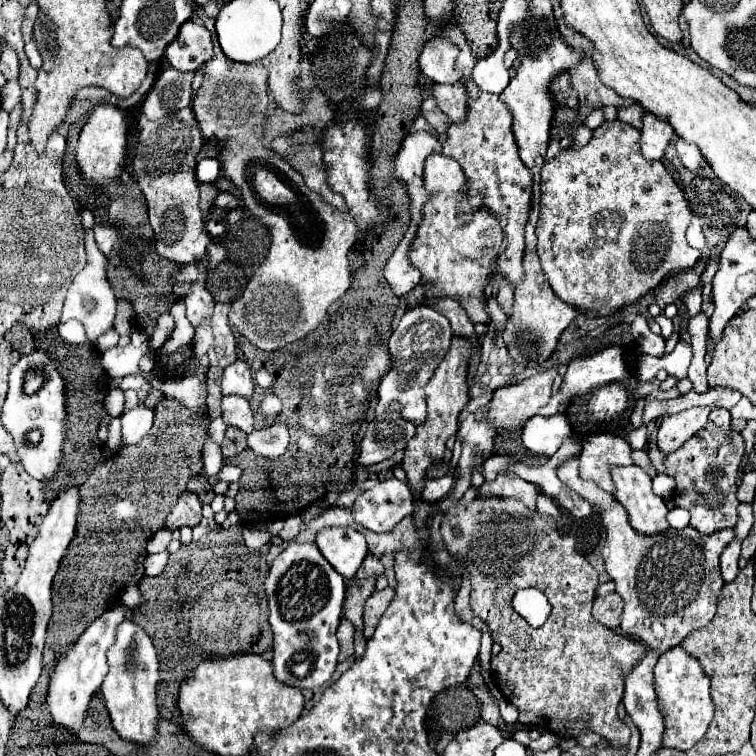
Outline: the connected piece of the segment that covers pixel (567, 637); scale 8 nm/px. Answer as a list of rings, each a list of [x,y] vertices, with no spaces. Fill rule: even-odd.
[[[474,498],[470,504],[458,504],[458,502],[452,502],[450,508],[444,512],[444,518],[442,518],[442,524],[440,524],[440,532],[442,532],[442,538],[444,538],[444,546],[448,550],[448,554],[458,562],[460,568],[466,568],[468,572],[468,578],[470,578],[470,584],[472,584],[472,592],[470,592],[470,608],[472,608],[472,614],[474,616],[480,616],[488,628],[490,628],[490,636],[494,642],[498,642],[502,646],[500,654],[492,658],[492,676],[500,688],[500,692],[504,694],[504,698],[514,704],[520,712],[520,718],[518,722],[520,724],[526,724],[526,726],[538,726],[538,728],[544,728],[544,730],[550,730],[554,732],[556,736],[560,738],[578,738],[582,732],[586,730],[592,730],[596,734],[600,734],[602,738],[610,740],[612,746],[624,746],[630,738],[630,728],[618,718],[616,714],[616,708],[622,700],[622,690],[624,690],[624,676],[626,676],[626,670],[632,670],[638,660],[642,658],[644,654],[644,646],[642,642],[634,640],[634,638],[628,638],[628,636],[618,636],[614,634],[610,628],[602,626],[600,622],[594,620],[592,616],[592,602],[594,602],[594,592],[596,592],[596,586],[598,586],[598,572],[588,564],[588,560],[584,556],[580,556],[574,548],[574,538],[566,538],[564,534],[558,532],[558,528],[552,524],[552,516],[548,514],[540,514],[538,510],[530,512],[526,510],[526,506],[522,506],[522,502],[518,502],[516,498]],[[520,588],[538,588],[540,592],[546,594],[548,602],[552,604],[552,612],[546,620],[544,626],[540,628],[532,628],[514,608],[512,608],[512,598],[516,594],[516,590]]]

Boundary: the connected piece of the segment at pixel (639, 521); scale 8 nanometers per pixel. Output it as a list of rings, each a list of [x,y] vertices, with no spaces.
[[[614,466],[610,476],[616,486],[614,498],[626,508],[634,530],[640,534],[658,534],[668,528],[668,508],[664,500],[652,492],[652,478],[640,466]]]

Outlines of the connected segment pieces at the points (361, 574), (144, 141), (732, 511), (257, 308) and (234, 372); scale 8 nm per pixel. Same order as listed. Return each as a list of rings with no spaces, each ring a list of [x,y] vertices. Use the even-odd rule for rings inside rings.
[[[368,554],[366,558],[364,558],[364,562],[362,562],[362,566],[360,566],[360,570],[356,572],[356,578],[368,578],[368,576],[380,576],[384,572],[384,566],[382,566],[382,562],[380,562],[380,558],[376,558],[374,554]]]
[[[182,108],[170,114],[168,118],[156,122],[140,114],[138,130],[140,130],[140,142],[136,146],[136,156],[134,156],[134,174],[138,178],[140,190],[148,204],[150,226],[154,228],[154,238],[156,238],[156,250],[160,256],[176,264],[194,264],[206,256],[206,248],[210,244],[210,234],[204,228],[204,216],[200,210],[200,184],[196,180],[196,156],[200,154],[204,140],[198,122],[194,118],[194,112],[190,108]]]
[[[726,408],[712,410],[706,426],[694,434],[678,450],[664,456],[666,474],[676,481],[674,504],[690,512],[690,526],[700,534],[712,534],[722,528],[732,528],[738,520],[736,478],[744,456],[744,440],[730,428],[730,412]]]
[[[284,162],[282,170],[288,180],[296,184],[302,194],[308,196],[314,210],[320,210],[320,218],[326,230],[320,246],[306,246],[290,230],[288,234],[280,234],[274,224],[274,232],[270,232],[272,244],[266,260],[248,282],[242,298],[232,302],[228,314],[232,330],[238,332],[238,336],[246,336],[250,344],[260,350],[276,350],[304,338],[324,320],[328,308],[346,294],[352,282],[346,256],[358,234],[358,226],[348,212],[338,212],[334,210],[334,206],[326,206],[322,202],[322,196],[310,192],[302,176],[290,164]],[[294,310],[298,314],[294,314]]]
[[[236,360],[228,368],[224,368],[222,376],[222,394],[238,394],[242,398],[252,398],[254,394],[254,378],[252,370],[244,360]]]

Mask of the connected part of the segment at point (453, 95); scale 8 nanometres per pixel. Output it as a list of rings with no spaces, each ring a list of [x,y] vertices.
[[[460,82],[460,88],[450,88],[446,84],[436,84],[432,90],[440,110],[456,124],[466,118],[466,84]]]

